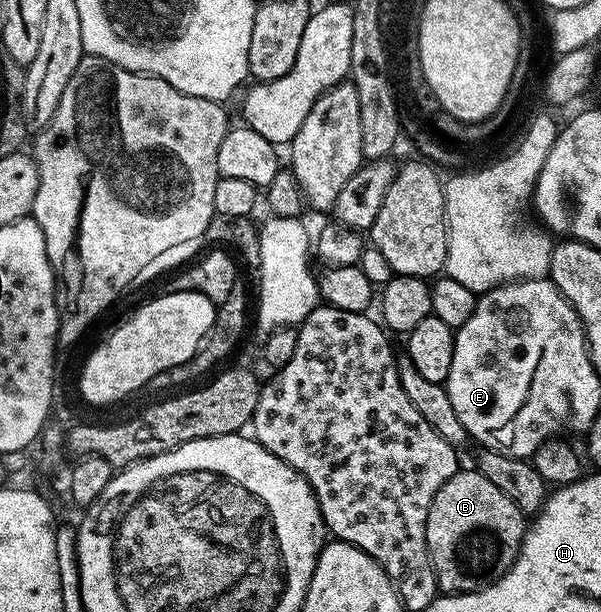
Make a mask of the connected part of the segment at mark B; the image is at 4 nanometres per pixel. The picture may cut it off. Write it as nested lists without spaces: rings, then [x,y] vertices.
[[[476,468],[458,469],[457,473],[435,492],[435,500],[431,500],[431,508],[427,516],[427,548],[429,559],[435,572],[437,589],[442,595],[466,594],[472,590],[482,590],[495,580],[499,580],[513,566],[521,541],[525,538],[527,516],[511,500],[511,496],[503,496],[487,476],[483,476]]]

